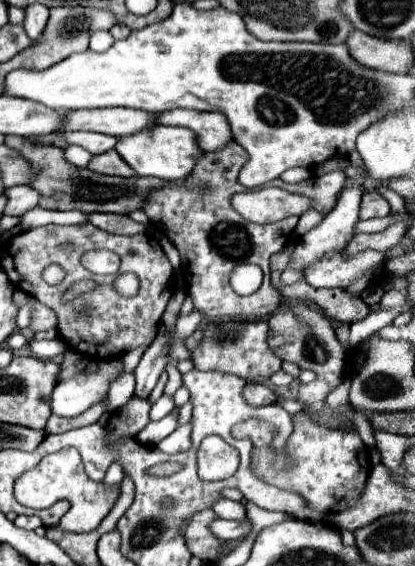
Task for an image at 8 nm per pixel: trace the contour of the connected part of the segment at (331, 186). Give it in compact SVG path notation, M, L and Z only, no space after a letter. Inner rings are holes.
M331 171L331 173L327 173L327 175L311 177L311 179L305 179L305 181L301 181L301 183L295 183L295 185L289 185L289 183L285 183L285 181L281 181L281 179L273 179L273 181L269 181L267 185L269 185L269 187L285 189L285 191L289 191L289 193L299 193L299 195L311 197L317 211L329 213L329 211L335 207L337 195L339 195L339 191L343 189L345 179L347 179L347 177L345 177L343 171Z

